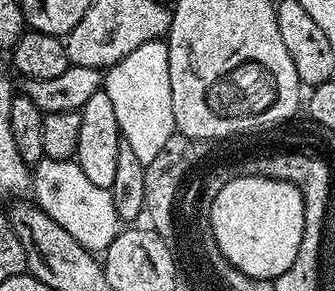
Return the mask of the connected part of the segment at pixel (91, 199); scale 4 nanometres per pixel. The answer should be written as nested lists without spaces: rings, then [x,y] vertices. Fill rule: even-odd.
[[[73,159],[39,160],[31,171],[31,199],[51,221],[67,229],[79,245],[94,253],[104,253],[123,229],[109,189],[91,182]]]

